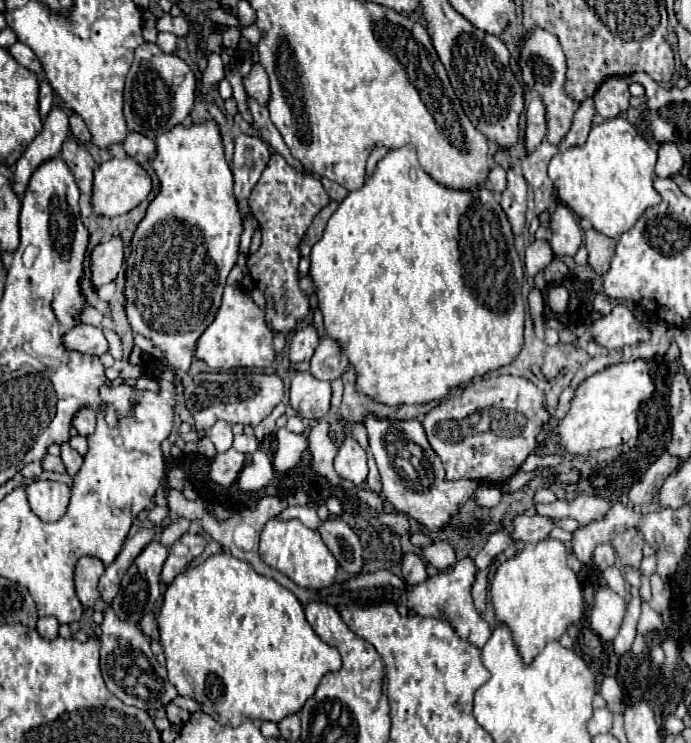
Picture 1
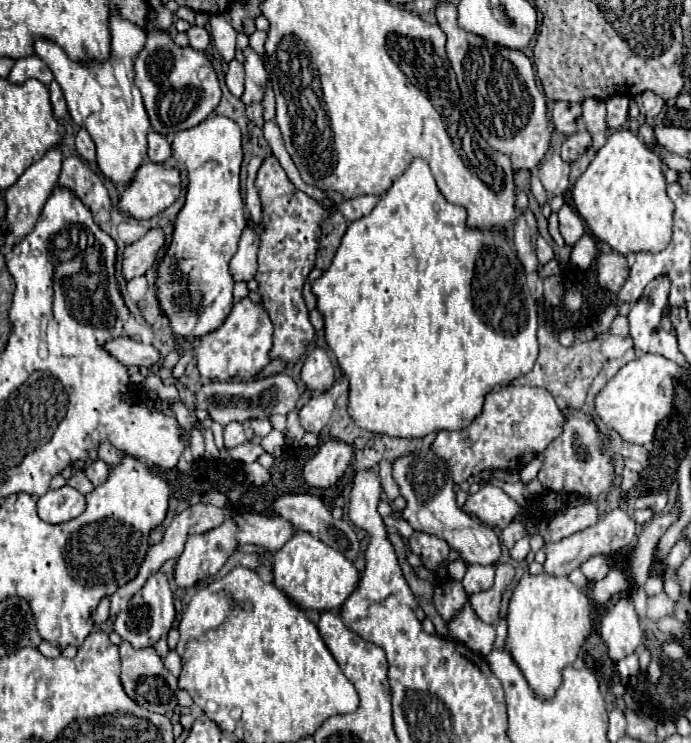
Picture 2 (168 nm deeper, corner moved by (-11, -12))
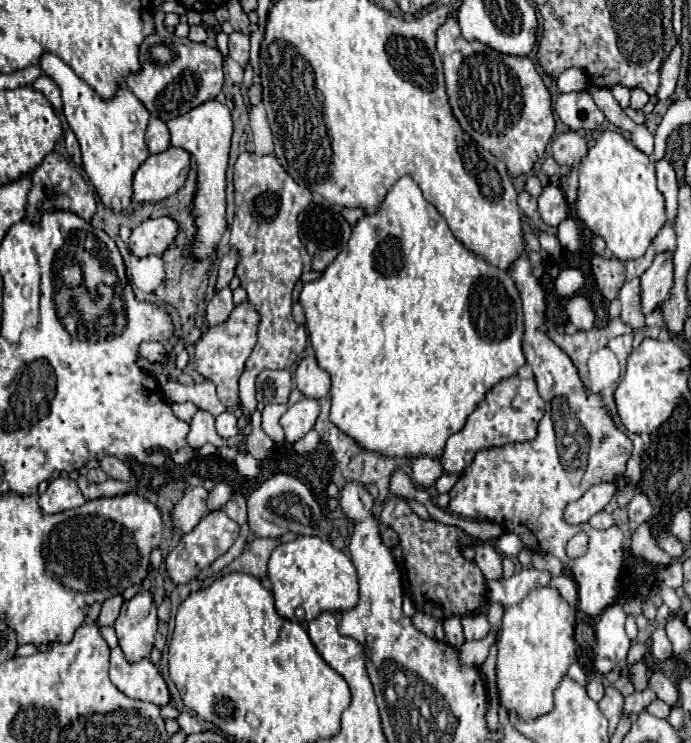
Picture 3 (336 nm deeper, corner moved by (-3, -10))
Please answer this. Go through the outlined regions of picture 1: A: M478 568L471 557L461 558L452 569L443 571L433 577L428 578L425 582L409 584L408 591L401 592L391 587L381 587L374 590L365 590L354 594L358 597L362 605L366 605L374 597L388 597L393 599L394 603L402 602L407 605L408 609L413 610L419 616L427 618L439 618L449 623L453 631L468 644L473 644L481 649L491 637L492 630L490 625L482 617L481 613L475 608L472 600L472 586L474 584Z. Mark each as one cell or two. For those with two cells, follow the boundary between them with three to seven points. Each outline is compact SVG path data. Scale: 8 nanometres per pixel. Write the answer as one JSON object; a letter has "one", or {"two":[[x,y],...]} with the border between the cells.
{"A":"one"}

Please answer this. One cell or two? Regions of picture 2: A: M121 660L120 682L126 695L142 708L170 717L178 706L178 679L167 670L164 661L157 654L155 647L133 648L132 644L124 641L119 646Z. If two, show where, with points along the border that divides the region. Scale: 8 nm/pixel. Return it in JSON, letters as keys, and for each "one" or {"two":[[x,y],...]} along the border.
{"A":"one"}

